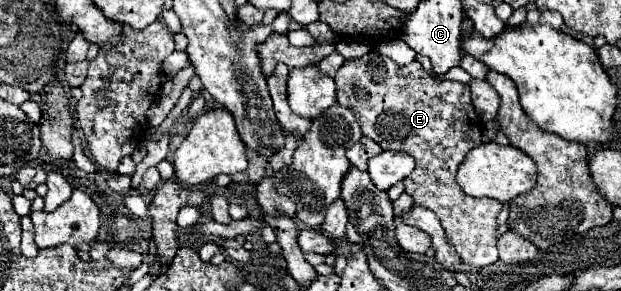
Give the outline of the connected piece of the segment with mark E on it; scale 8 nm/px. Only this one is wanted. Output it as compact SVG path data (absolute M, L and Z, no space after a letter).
M371 50L369 54L347 60L339 72L335 74L337 84L337 102L349 110L353 110L363 136L375 140L381 144L383 150L403 150L409 156L415 158L417 166L415 170L403 180L405 192L413 196L413 204L429 208L437 214L447 240L455 248L457 256L471 266L487 266L499 260L497 256L497 214L501 212L503 204L499 200L491 198L471 198L455 182L455 174L459 164L463 162L465 154L481 144L483 136L483 120L475 114L475 108L471 104L471 92L467 84L451 82L451 80L439 80L423 70L423 66L415 60L407 66L395 64L391 58L379 54L377 50Z

